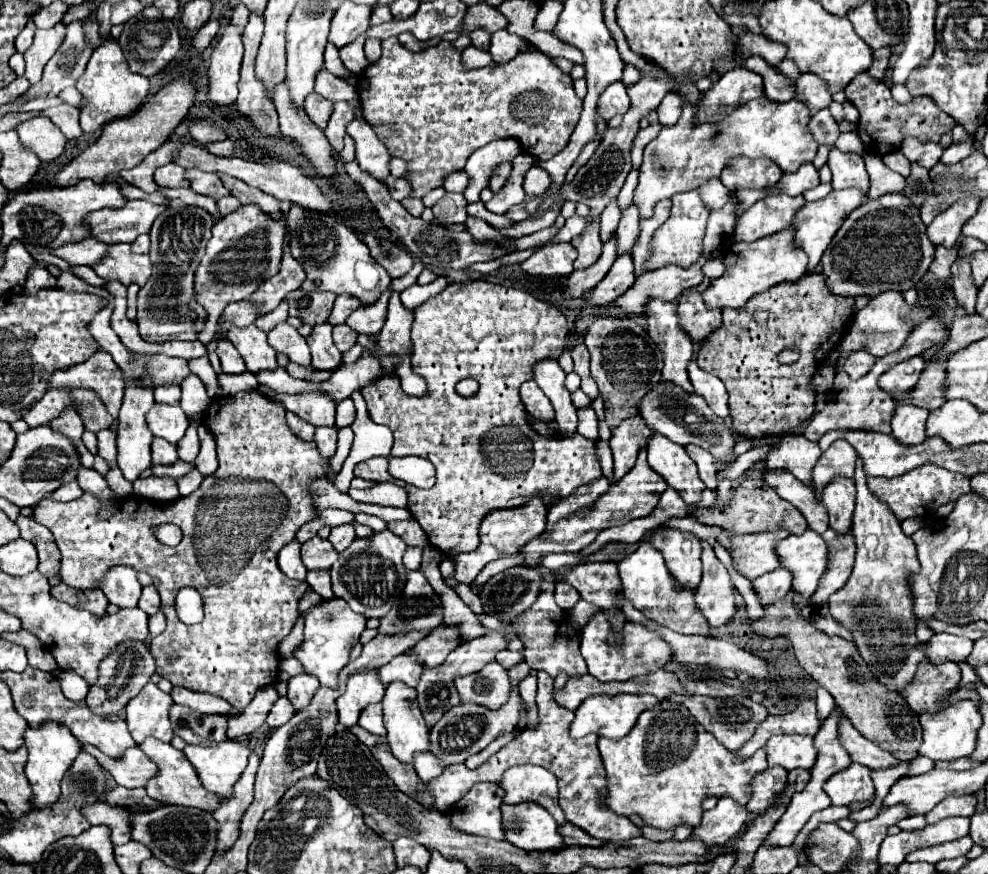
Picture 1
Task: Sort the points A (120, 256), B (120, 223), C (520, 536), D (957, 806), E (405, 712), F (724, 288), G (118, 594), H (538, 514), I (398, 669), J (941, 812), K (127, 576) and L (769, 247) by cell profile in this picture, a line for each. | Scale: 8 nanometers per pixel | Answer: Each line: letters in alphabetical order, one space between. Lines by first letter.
A
B
C H
D J
E
F L
G K
I

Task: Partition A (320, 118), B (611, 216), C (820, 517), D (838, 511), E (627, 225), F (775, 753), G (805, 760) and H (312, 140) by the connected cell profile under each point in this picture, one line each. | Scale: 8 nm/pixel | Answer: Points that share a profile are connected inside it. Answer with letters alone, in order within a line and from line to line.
A
B
C
D
E
F G
H

